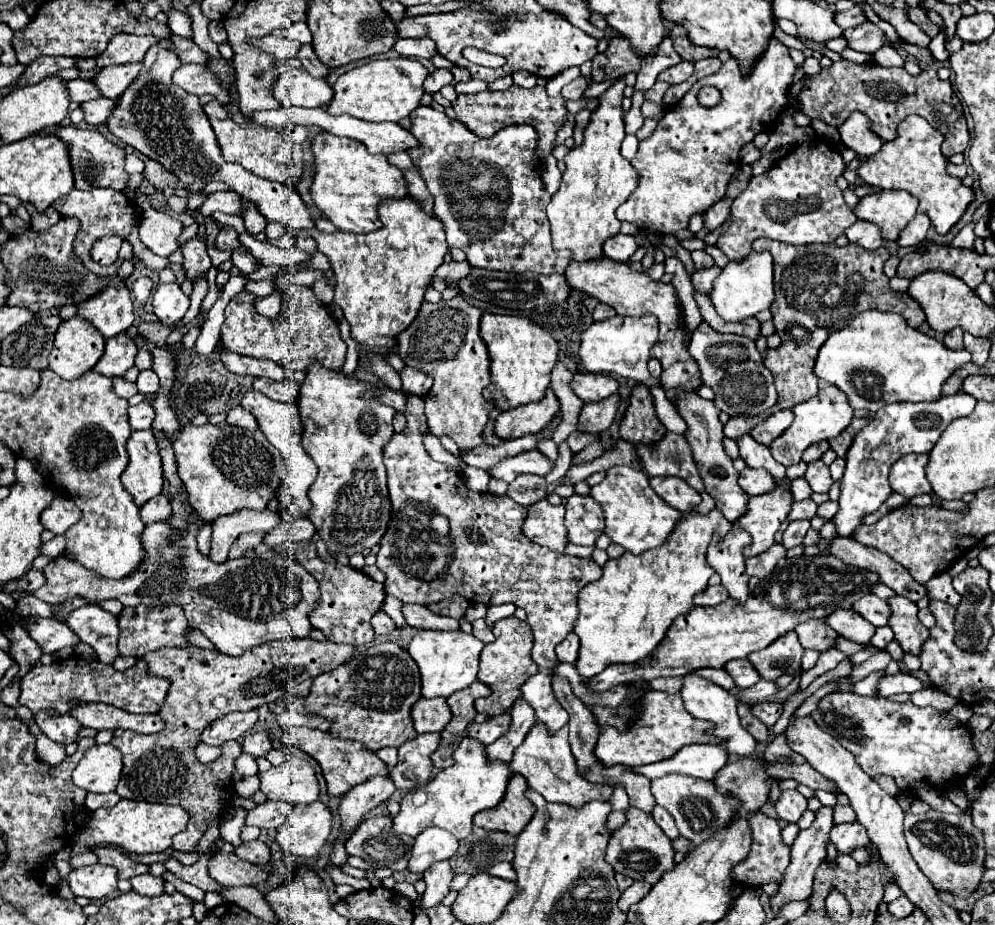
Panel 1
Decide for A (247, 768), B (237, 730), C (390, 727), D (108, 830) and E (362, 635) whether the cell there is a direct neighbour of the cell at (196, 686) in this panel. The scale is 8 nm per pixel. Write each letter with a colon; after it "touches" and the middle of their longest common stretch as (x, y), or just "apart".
A: touches (236, 760)
B: touches (222, 716)
C: touches (333, 669)
D: touches (163, 803)
E: touches (341, 643)

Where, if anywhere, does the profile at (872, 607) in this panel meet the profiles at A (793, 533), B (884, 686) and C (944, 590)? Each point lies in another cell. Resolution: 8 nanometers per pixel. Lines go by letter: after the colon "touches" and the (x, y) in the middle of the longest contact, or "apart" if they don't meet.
A: apart
B: apart
C: apart

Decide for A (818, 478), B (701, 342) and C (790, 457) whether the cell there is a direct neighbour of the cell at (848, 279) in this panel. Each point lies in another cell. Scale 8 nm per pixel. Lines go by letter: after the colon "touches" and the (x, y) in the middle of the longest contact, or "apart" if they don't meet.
A: apart
B: touches (775, 390)
C: touches (805, 399)

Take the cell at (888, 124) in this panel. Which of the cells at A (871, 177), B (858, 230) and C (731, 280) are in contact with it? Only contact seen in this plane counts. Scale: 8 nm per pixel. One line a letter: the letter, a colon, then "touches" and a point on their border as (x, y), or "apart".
A: touches (929, 122)
B: apart
C: apart

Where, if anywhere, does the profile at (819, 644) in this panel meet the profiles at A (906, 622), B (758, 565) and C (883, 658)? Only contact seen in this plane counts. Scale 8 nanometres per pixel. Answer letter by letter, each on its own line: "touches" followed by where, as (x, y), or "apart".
A: apart
B: apart
C: apart

